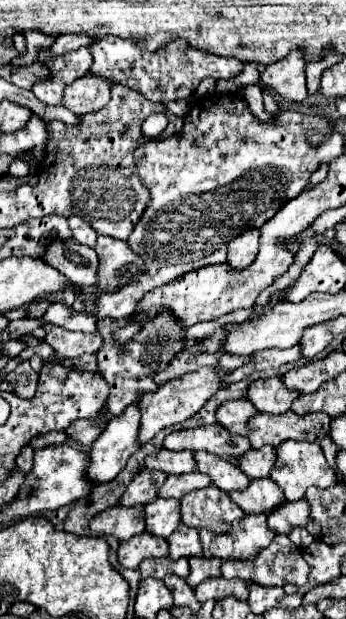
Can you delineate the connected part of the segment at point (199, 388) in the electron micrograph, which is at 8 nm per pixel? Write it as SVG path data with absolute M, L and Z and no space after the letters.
M199 368L195 372L189 372L177 380L171 380L163 386L159 386L159 390L155 394L143 394L139 400L139 410L141 410L141 428L139 428L139 442L145 444L149 442L159 430L173 426L173 424L181 424L185 420L189 420L191 416L195 416L213 396L215 392L227 388L229 384L225 382L225 376L229 376L231 372L221 370L221 368Z

